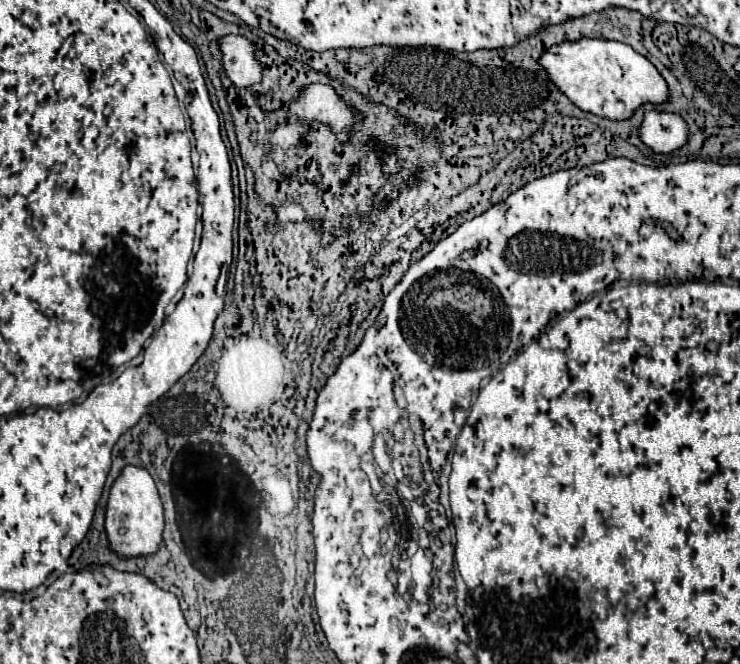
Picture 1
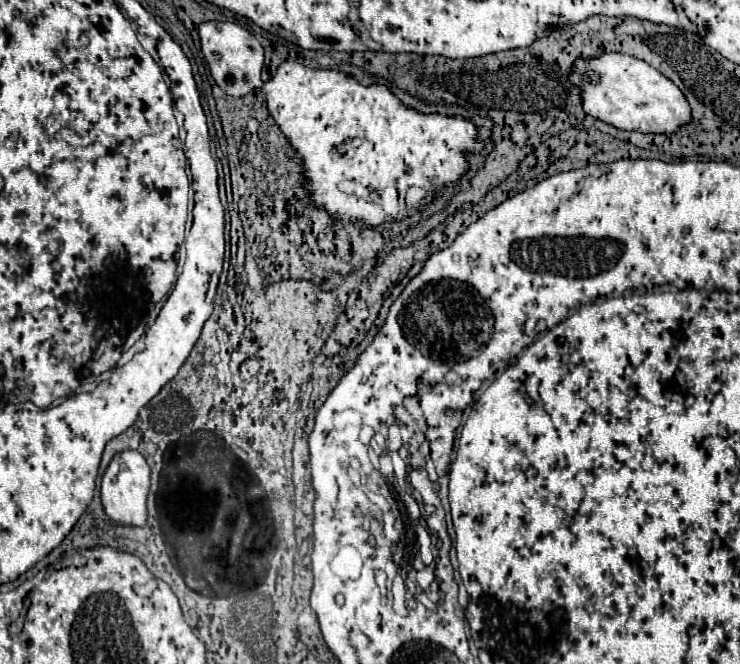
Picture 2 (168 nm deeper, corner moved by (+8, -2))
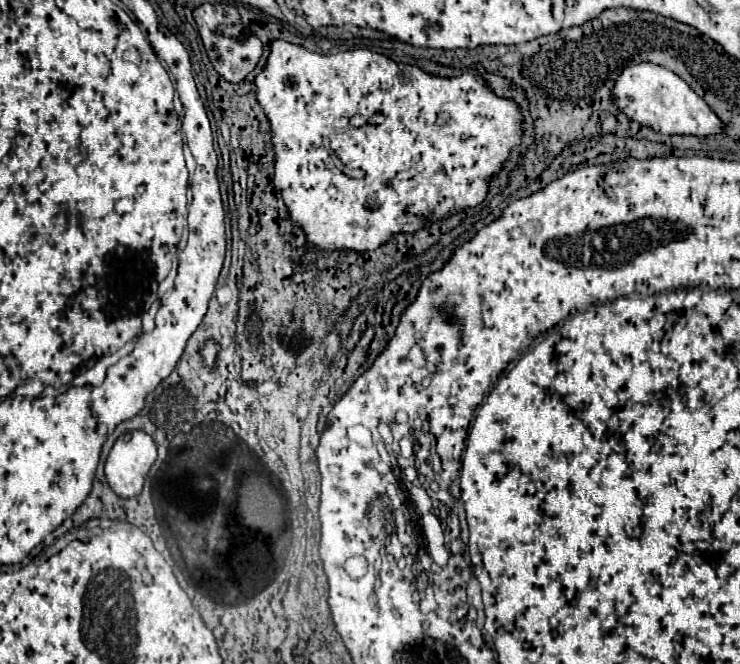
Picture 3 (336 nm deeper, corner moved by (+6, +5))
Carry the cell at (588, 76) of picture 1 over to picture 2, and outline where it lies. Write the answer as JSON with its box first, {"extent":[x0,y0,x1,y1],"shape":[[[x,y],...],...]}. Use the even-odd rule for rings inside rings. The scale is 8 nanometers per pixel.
{"extent":[570,53,690,135],"shape":[[[604,53],[592,61],[578,59],[574,63],[570,81],[582,89],[584,111],[594,119],[600,119],[618,129],[672,135],[682,125],[690,123],[690,105],[682,91],[660,71],[636,57],[622,53]]]}

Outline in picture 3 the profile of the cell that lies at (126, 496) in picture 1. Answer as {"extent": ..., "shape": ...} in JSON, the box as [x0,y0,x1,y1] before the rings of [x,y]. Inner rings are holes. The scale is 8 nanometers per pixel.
{"extent":[106,430,156,498],"shape":[[[136,430],[122,434],[106,460],[106,480],[120,498],[136,498],[142,492],[144,478],[156,460],[154,440]]]}

